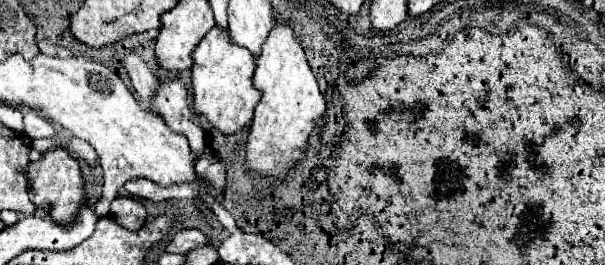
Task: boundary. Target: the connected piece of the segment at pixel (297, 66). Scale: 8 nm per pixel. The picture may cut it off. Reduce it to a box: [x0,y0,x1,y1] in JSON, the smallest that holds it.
[247,23,325,179]

